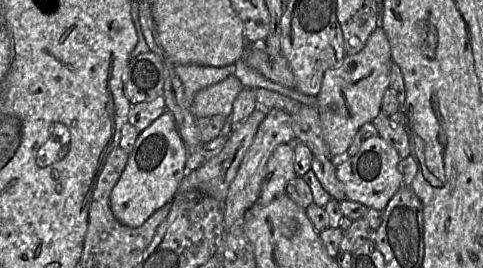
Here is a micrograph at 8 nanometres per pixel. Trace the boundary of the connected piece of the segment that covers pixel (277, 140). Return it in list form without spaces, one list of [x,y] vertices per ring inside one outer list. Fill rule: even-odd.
[[[279,108],[268,110],[260,124],[253,143],[247,150],[237,174],[231,182],[225,198],[224,230],[227,232],[234,224],[244,224],[244,216],[258,200],[266,174],[267,162],[274,149],[280,144],[292,144],[297,141],[292,129],[292,115]]]

